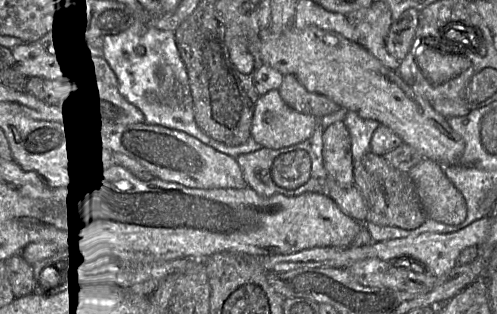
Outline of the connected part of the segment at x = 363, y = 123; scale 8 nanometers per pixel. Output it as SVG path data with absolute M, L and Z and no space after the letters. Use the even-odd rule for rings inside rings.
M347 112L343 120L351 138L351 152L354 163L370 151L374 131L381 125L372 119L363 119L355 112Z

